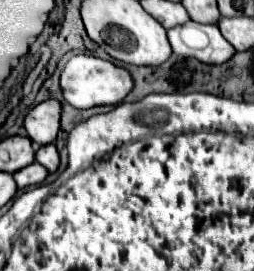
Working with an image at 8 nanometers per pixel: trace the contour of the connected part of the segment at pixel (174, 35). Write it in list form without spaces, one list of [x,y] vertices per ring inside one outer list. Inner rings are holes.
[[[196,21],[172,27],[168,31],[168,41],[176,55],[194,57],[210,65],[224,63],[236,53],[236,49],[222,37],[216,25],[204,25]]]

